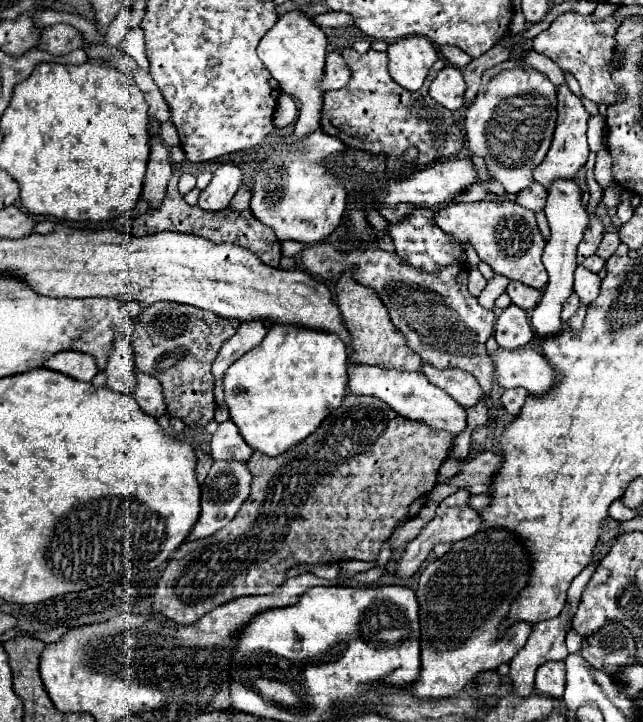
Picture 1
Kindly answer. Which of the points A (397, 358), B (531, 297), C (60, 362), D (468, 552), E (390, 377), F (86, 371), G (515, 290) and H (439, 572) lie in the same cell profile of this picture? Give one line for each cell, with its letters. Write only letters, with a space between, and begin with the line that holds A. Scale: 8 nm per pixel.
A
B G
C F
D H
E

